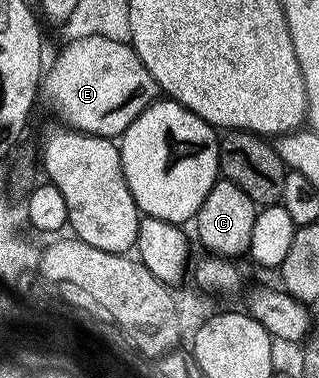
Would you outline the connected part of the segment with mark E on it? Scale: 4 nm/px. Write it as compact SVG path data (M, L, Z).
M87 33L81 35L59 53L51 67L49 64L44 75L44 99L46 95L67 128L105 139L121 137L128 125L155 102L160 88L131 44Z

